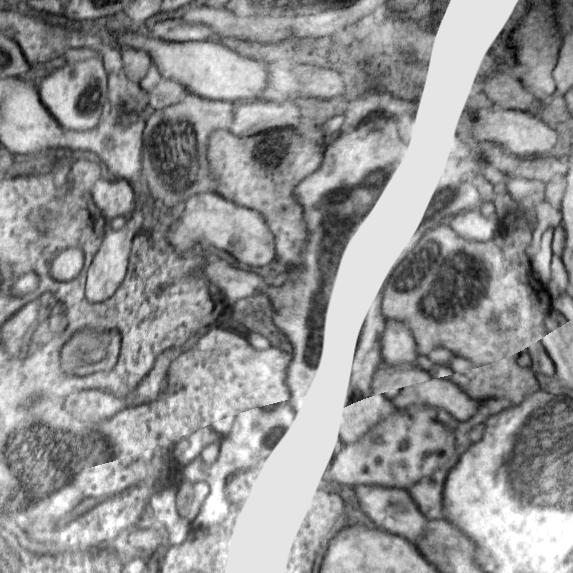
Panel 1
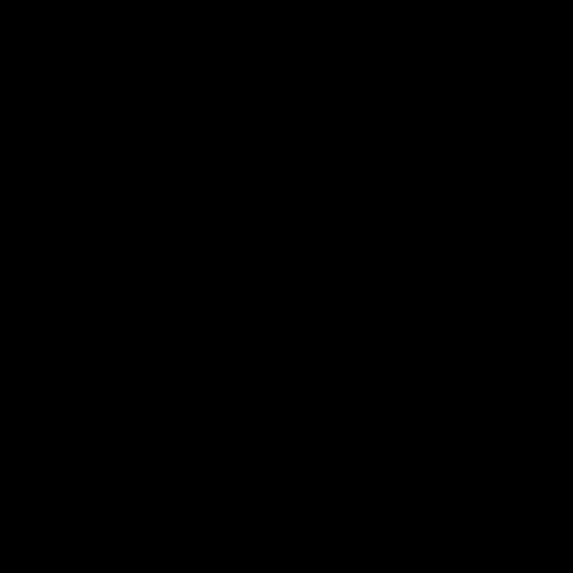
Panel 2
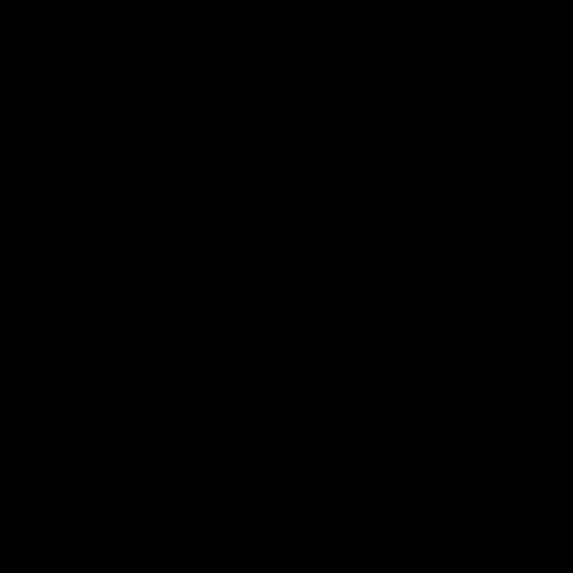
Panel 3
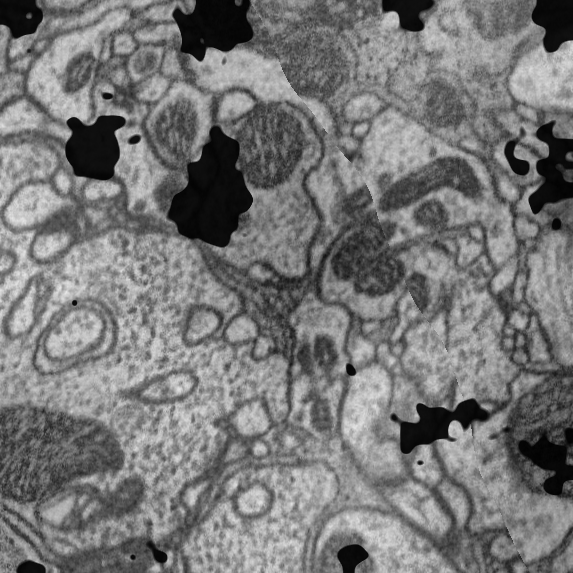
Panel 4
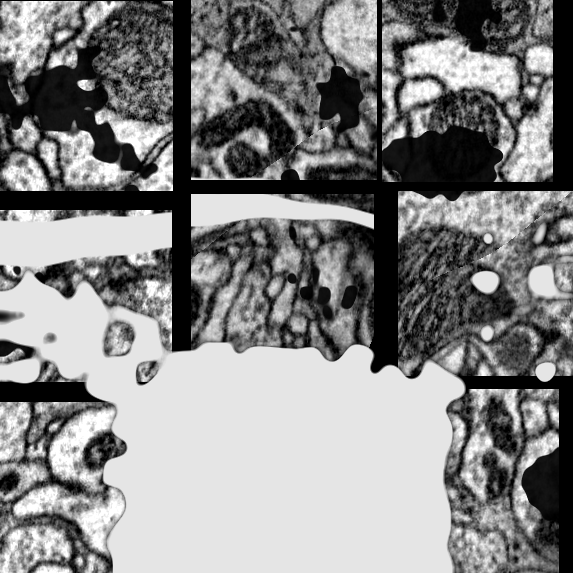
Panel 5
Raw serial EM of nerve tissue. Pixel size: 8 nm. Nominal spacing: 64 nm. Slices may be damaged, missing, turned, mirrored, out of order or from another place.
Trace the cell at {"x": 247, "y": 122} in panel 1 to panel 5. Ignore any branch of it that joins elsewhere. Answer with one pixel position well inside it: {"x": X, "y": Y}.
{"x": 412, "y": 93}

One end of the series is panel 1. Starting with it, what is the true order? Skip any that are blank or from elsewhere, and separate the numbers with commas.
1, 4, 5

